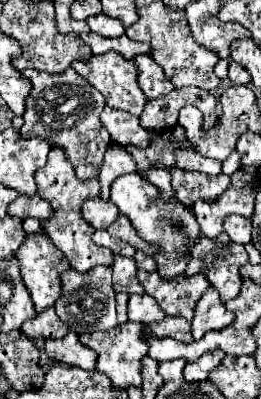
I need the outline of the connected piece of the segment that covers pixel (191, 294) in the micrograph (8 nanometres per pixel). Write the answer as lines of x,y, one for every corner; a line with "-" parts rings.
137,271
137,277
145,291
157,301
165,315
181,315
187,321
193,319
193,311
205,289
211,285
205,275
177,275
173,279
163,279
157,271
147,273

